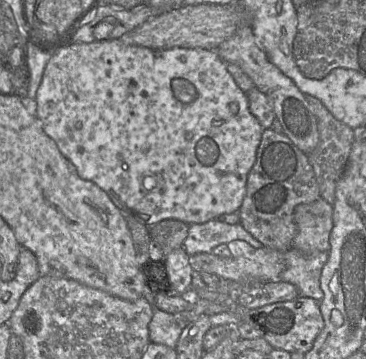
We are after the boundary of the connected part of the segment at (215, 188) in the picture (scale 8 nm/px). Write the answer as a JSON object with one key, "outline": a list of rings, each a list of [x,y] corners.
{"outline":[[[122,39],[92,43],[74,42],[50,55],[34,101],[36,116],[41,121],[43,130],[55,141],[61,153],[74,164],[79,176],[94,182],[104,190],[126,215],[132,215],[146,225],[153,225],[164,219],[177,219],[189,225],[205,223],[222,214],[239,211],[246,192],[247,177],[255,163],[264,128],[250,112],[246,93],[236,84],[227,70],[226,62],[216,50],[179,47],[153,50],[126,44]]]}

